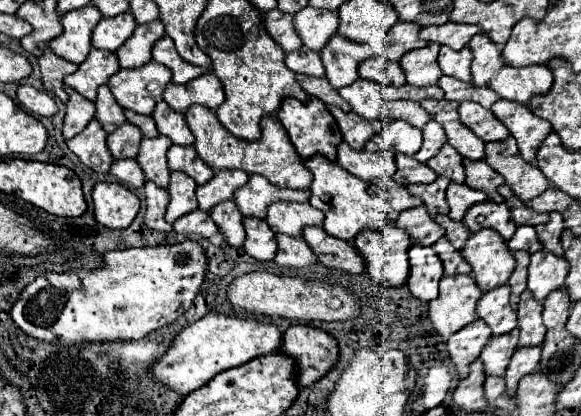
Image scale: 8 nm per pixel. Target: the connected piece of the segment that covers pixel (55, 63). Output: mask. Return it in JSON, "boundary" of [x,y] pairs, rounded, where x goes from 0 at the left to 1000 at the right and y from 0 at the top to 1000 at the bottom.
{"boundary":[[[74,111],[74,135],[67,139],[67,163],[71,163],[71,188],[74,188],[77,216],[112,245],[115,221],[108,216],[108,183],[126,178],[133,168],[133,154],[102,139],[81,111]]]}

